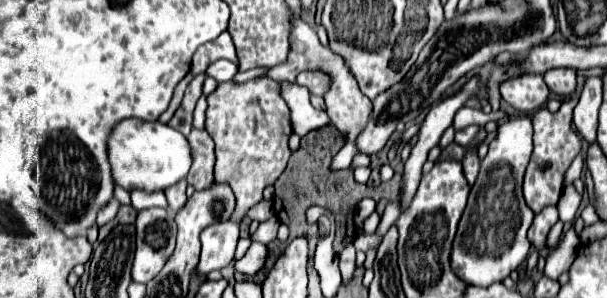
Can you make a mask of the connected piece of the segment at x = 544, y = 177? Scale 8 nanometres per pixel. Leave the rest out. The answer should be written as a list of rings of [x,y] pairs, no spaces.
[[[571,98],[571,100],[565,100],[561,104],[557,114],[549,112],[547,108],[541,108],[533,114],[533,130],[535,130],[533,142],[535,142],[535,148],[533,148],[533,156],[531,156],[531,162],[529,162],[527,172],[525,172],[523,196],[525,196],[527,206],[535,214],[539,214],[545,206],[555,206],[559,202],[559,198],[563,194],[565,172],[571,166],[573,158],[581,152],[583,140],[577,134],[577,130],[573,126],[573,120],[571,120],[575,104],[577,104],[577,98]]]

